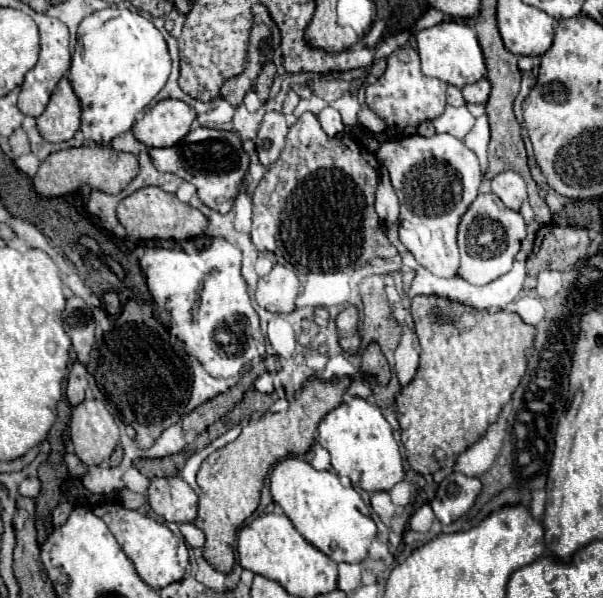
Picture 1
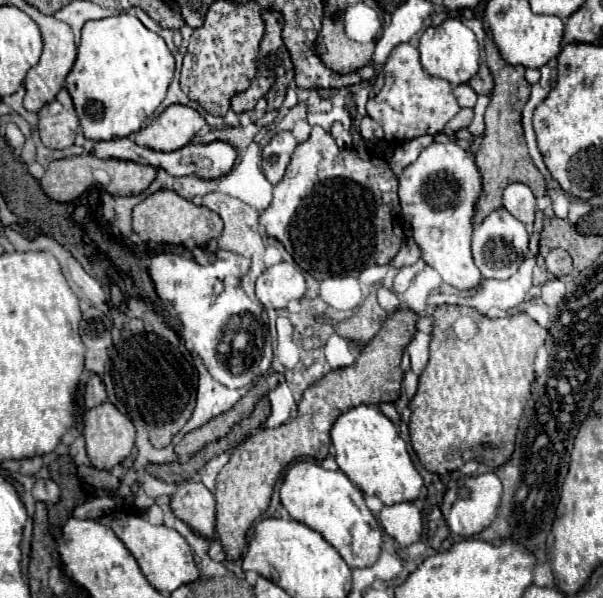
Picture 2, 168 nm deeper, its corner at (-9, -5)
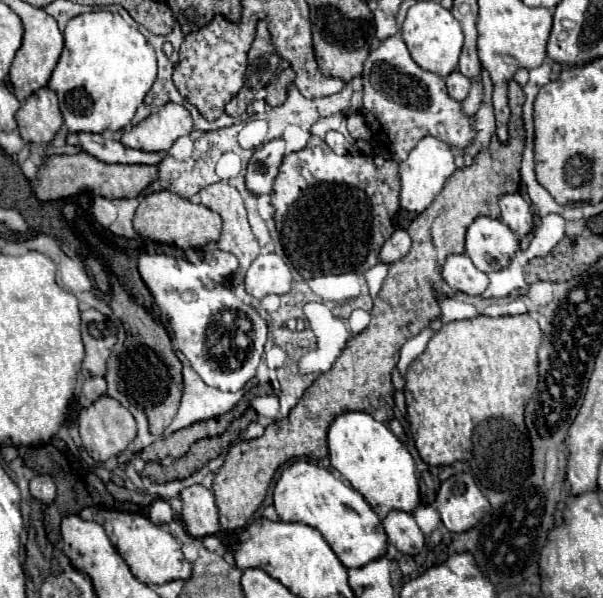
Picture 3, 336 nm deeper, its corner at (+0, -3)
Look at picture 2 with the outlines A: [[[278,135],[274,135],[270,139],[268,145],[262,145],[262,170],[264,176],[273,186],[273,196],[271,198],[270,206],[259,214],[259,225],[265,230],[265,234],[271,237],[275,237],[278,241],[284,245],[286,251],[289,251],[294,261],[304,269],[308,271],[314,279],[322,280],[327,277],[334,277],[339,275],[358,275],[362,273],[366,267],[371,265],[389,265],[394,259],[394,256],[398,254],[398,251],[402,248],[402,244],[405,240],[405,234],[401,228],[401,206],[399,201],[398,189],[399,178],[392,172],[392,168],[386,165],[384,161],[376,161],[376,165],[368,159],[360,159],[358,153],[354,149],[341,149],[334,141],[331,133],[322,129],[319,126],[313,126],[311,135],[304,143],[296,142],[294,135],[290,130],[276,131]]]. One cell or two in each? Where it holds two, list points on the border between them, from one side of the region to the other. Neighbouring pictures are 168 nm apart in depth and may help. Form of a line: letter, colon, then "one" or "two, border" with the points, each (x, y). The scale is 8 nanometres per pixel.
A: two, border (298, 143), (293, 150), (283, 176), (273, 186)

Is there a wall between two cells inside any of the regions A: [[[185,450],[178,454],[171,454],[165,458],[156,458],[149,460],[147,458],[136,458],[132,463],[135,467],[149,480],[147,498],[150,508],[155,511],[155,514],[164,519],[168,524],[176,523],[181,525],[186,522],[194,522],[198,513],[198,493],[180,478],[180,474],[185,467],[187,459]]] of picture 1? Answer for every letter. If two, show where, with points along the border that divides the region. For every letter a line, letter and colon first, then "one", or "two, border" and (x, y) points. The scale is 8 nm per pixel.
A: two, border (179, 475), (153, 476), (149, 480)

